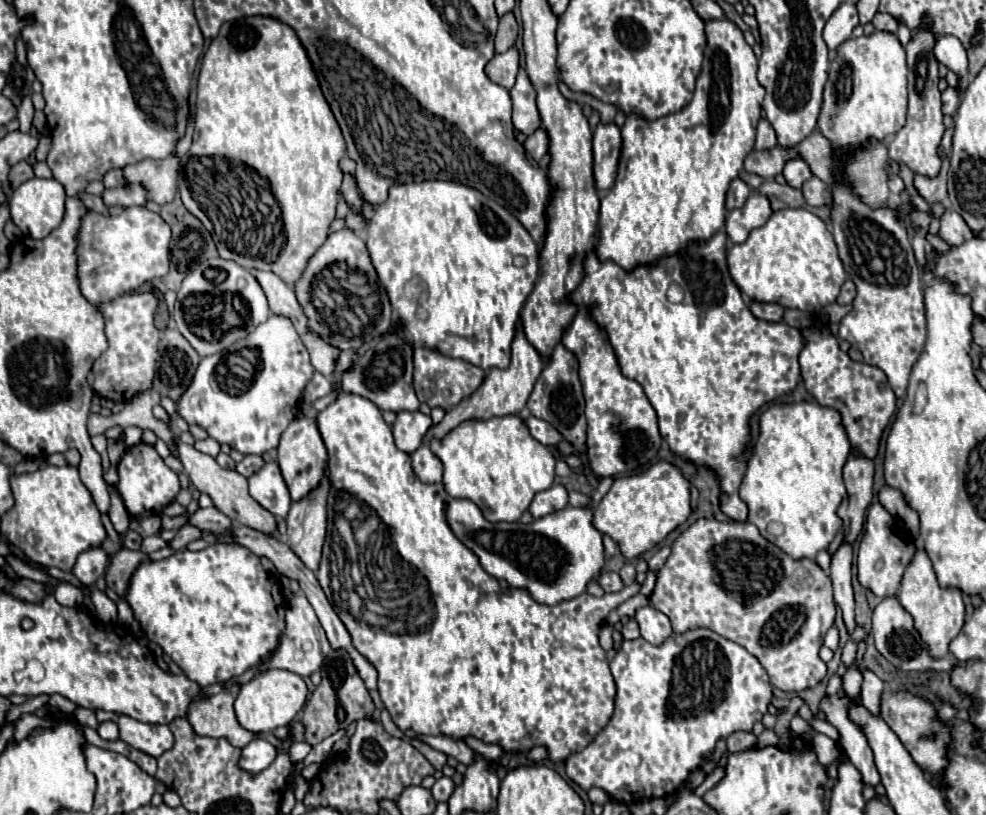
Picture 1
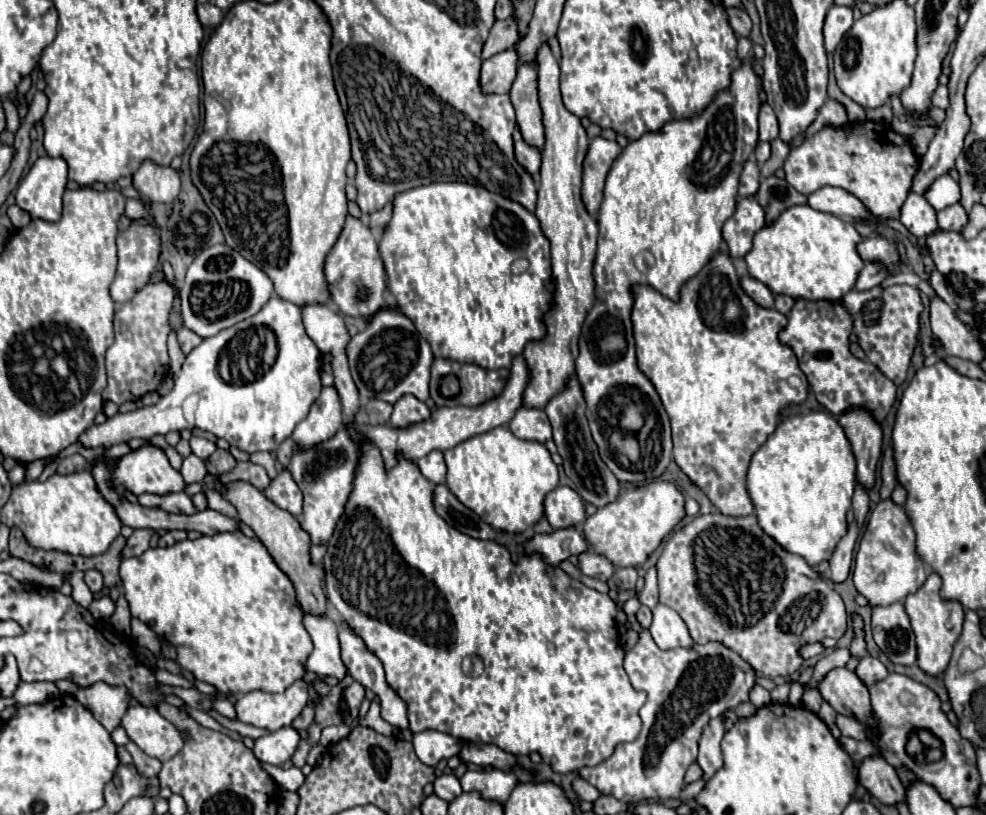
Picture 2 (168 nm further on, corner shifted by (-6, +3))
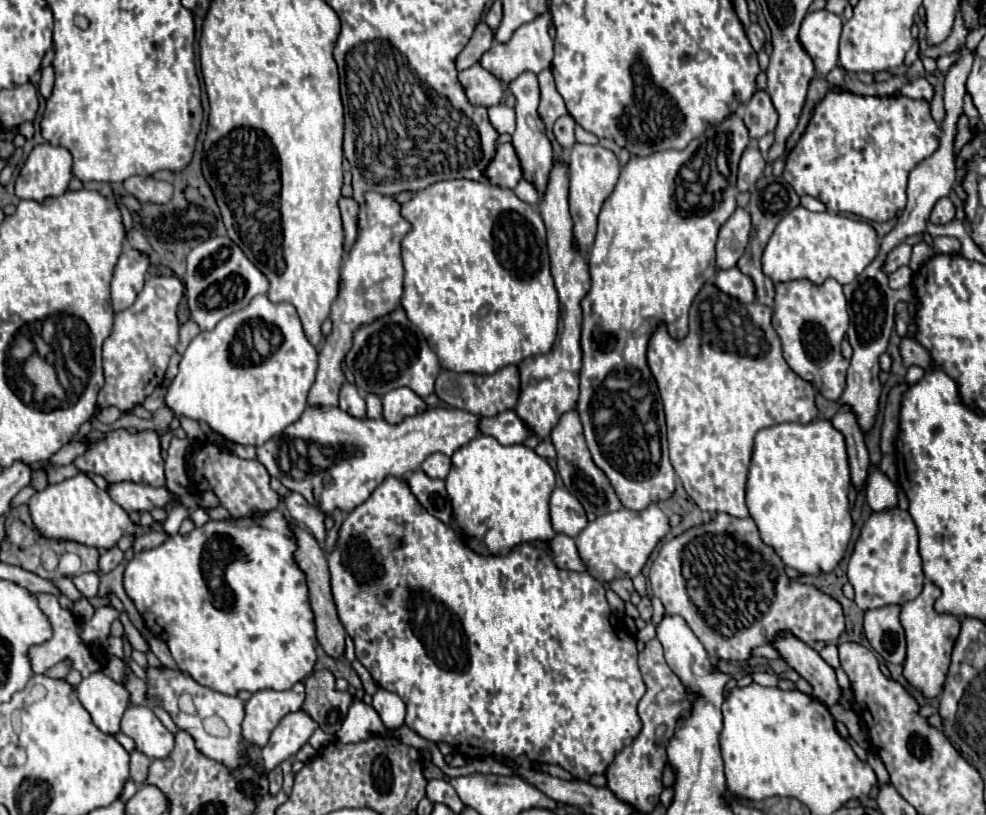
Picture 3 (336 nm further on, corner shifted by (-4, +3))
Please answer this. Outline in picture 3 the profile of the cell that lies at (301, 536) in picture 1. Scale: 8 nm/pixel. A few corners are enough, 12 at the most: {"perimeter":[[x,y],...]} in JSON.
{"perimeter":[[308,407],[256,447],[284,487],[350,513],[388,475],[450,457],[480,415],[392,425]]}

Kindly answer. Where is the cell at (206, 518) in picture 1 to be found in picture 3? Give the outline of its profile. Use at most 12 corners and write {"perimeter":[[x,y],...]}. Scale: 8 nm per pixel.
{"perimeter":[[130,481],[110,485],[108,495],[126,511],[166,507],[166,487]]}

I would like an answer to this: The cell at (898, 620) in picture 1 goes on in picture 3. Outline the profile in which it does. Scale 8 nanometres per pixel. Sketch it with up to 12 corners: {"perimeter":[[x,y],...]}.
{"perimeter":[[898,605],[870,609],[864,633],[888,663],[904,663]]}

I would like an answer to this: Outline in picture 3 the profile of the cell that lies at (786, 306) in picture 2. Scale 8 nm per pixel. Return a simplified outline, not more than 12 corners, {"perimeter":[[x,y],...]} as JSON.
{"perimeter":[[782,177],[750,189],[752,233],[738,269],[754,279],[758,303],[774,307],[774,283],[760,257],[774,227],[800,205]]}

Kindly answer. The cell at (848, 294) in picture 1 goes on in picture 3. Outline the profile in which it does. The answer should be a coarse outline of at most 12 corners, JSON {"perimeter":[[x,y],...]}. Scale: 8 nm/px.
{"perimeter":[[906,243],[886,255],[884,271],[908,265],[912,247]]}

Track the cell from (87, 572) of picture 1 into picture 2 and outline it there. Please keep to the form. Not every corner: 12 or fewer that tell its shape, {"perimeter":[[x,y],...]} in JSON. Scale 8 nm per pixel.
{"perimeter":[[96,569],[84,573],[92,593],[102,589],[102,573]]}

